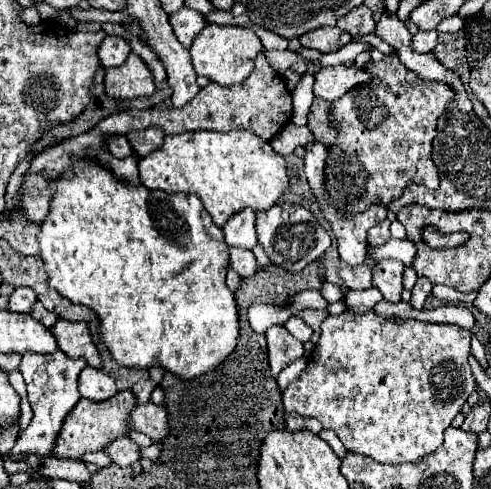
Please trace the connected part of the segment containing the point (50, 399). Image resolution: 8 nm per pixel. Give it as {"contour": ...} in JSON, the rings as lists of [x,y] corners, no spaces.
{"contour":[[[56,350],[52,354],[24,354],[18,370],[24,376],[28,402],[32,406],[33,418],[28,428],[17,439],[10,451],[10,456],[20,453],[34,453],[40,456],[50,456],[52,446],[66,414],[80,400],[78,392],[78,374],[86,368],[84,358],[68,358],[64,352]]]}

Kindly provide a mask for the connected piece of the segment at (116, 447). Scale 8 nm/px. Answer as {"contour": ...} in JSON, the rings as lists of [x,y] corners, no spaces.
{"contour":[[[120,436],[120,438],[112,440],[110,444],[104,446],[102,452],[106,452],[110,456],[110,460],[114,464],[118,464],[120,468],[126,468],[126,466],[130,466],[130,464],[140,460],[138,446],[128,436]]]}

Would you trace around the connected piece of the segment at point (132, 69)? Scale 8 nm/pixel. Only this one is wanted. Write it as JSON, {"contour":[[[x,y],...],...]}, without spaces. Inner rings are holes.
{"contour":[[[130,54],[122,66],[106,70],[104,90],[110,98],[132,100],[154,94],[154,82],[150,70],[144,66],[142,58]]]}

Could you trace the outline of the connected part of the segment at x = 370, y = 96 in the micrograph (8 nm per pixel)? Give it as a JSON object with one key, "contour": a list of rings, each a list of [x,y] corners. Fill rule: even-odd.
{"contour":[[[384,58],[380,62],[370,60],[364,70],[372,76],[372,80],[354,86],[348,94],[334,100],[328,110],[332,126],[338,128],[338,136],[328,148],[324,188],[330,196],[330,204],[336,206],[338,214],[342,216],[364,212],[372,204],[388,206],[392,200],[400,198],[408,184],[424,184],[428,190],[438,188],[438,168],[432,160],[432,140],[436,136],[438,116],[454,98],[454,92],[448,84],[416,78],[416,74],[412,74],[412,70],[408,70],[398,58]]]}

